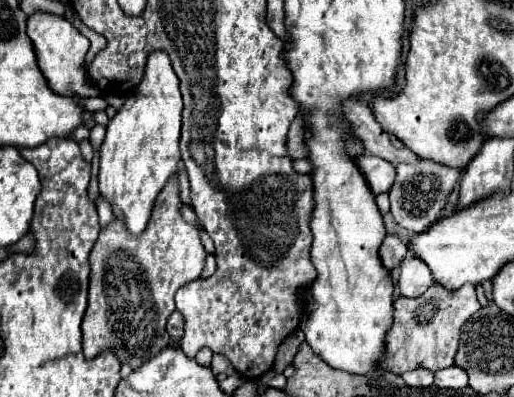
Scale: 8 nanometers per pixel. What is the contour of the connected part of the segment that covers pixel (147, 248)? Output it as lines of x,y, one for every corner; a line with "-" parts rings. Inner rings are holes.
176,171
162,187
152,209
152,219
142,235
130,237
126,225
118,219
112,219
100,229
90,251
90,291
82,319
86,359
110,349
120,363
130,363
132,369
138,369
144,361
168,347
166,321
176,309
174,293
186,285
186,281
198,279
206,263
200,229
182,219
182,205

